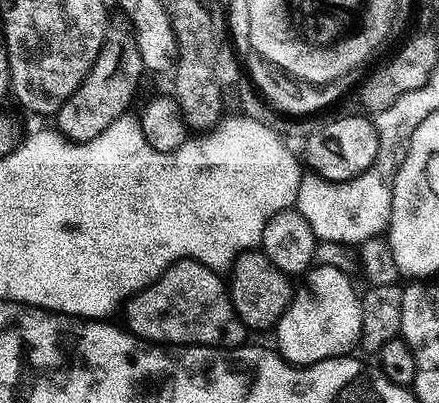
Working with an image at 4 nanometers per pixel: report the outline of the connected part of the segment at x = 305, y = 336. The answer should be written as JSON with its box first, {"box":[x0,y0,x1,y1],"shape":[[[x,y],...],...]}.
{"box":[276,265,362,366],"shape":[[[315,265],[304,274],[306,283],[293,291],[290,303],[280,316],[276,333],[278,343],[276,349],[285,362],[294,366],[311,366],[320,360],[340,358],[351,353],[353,346],[359,345],[362,337],[362,294],[354,287],[351,275],[338,266]]]}

